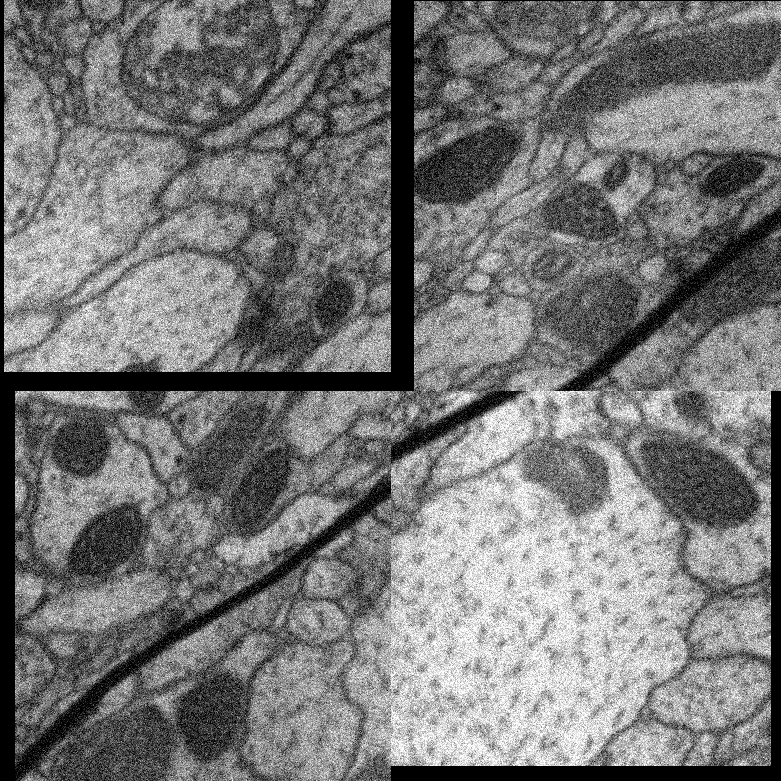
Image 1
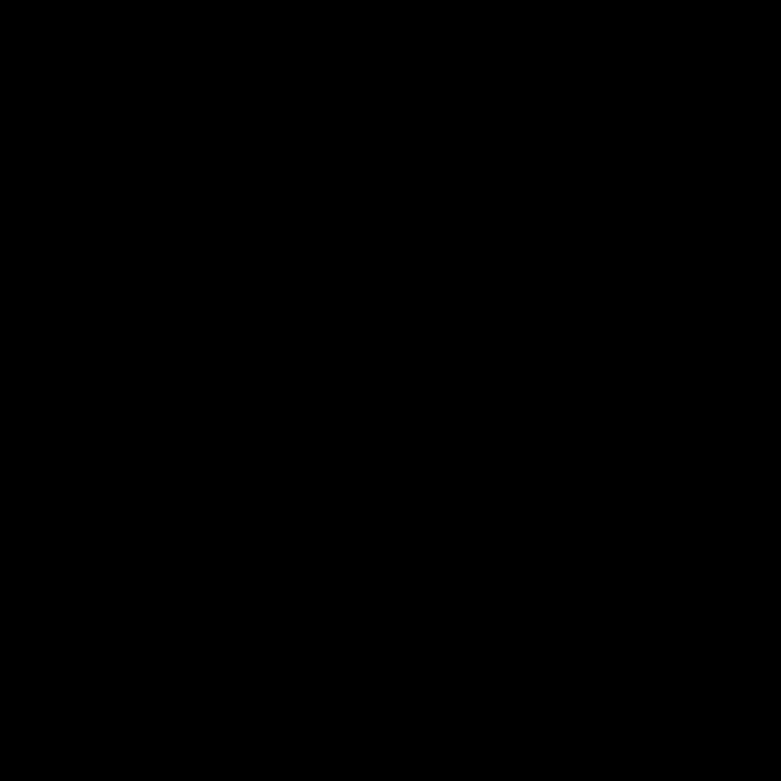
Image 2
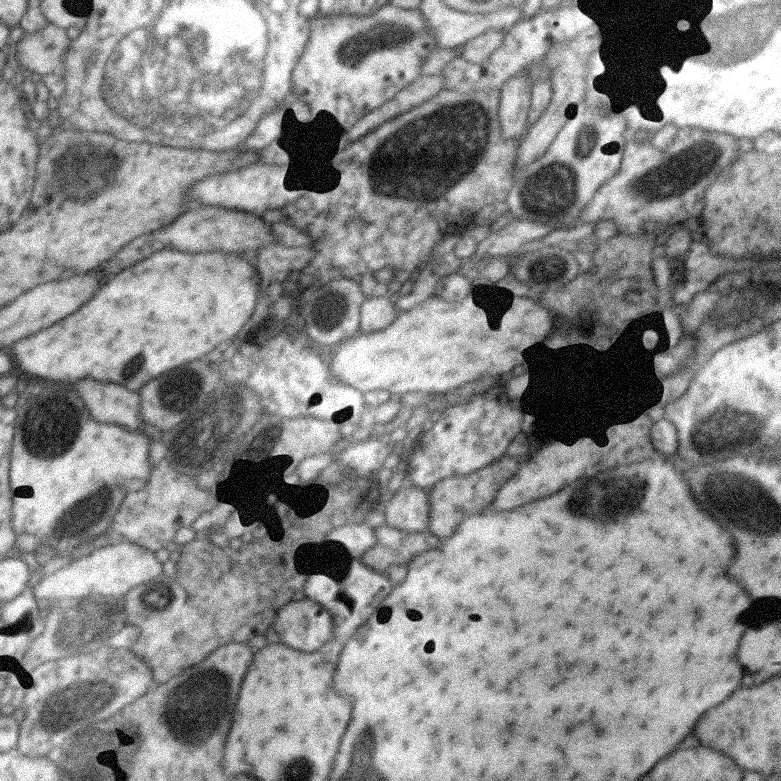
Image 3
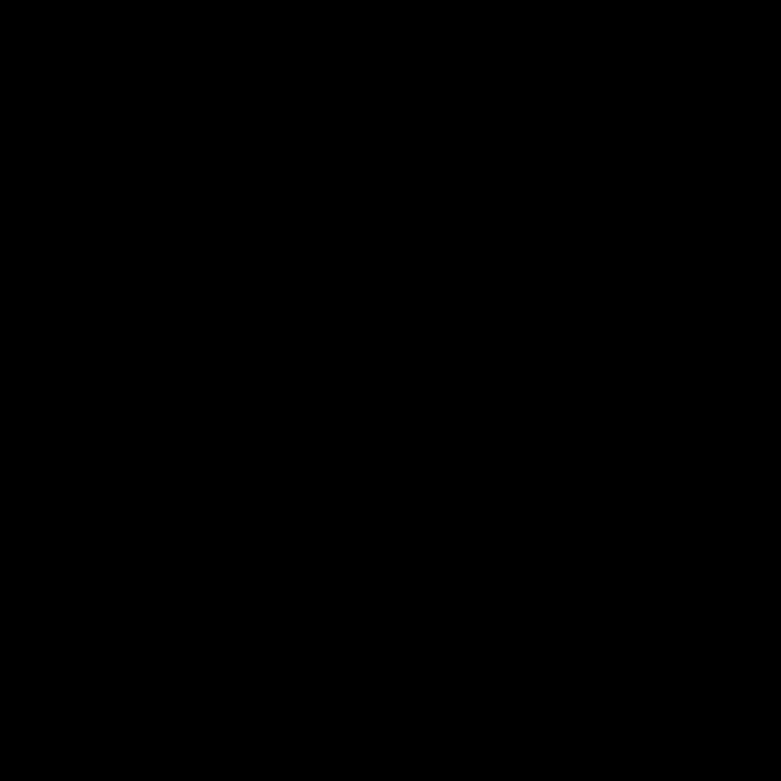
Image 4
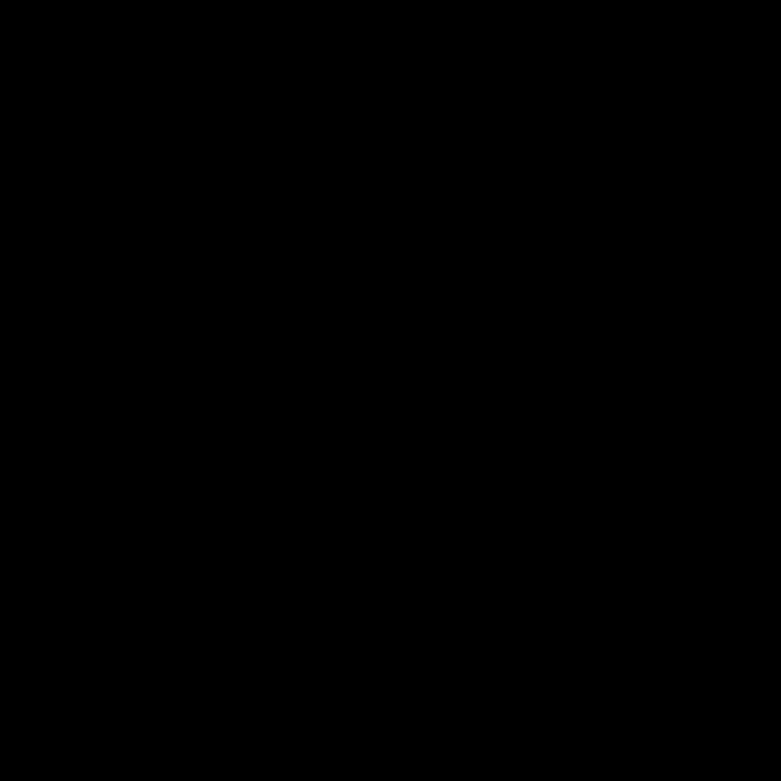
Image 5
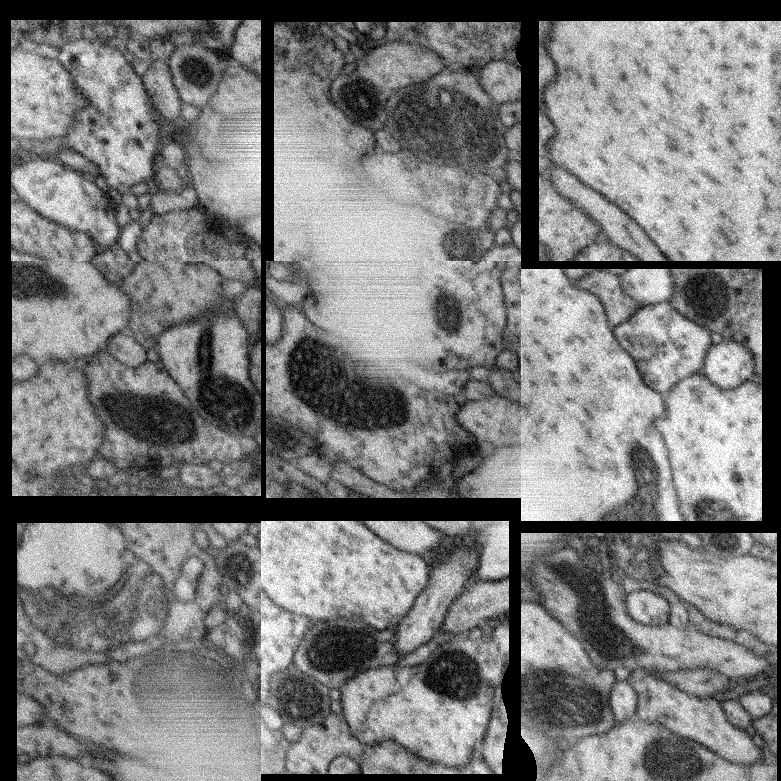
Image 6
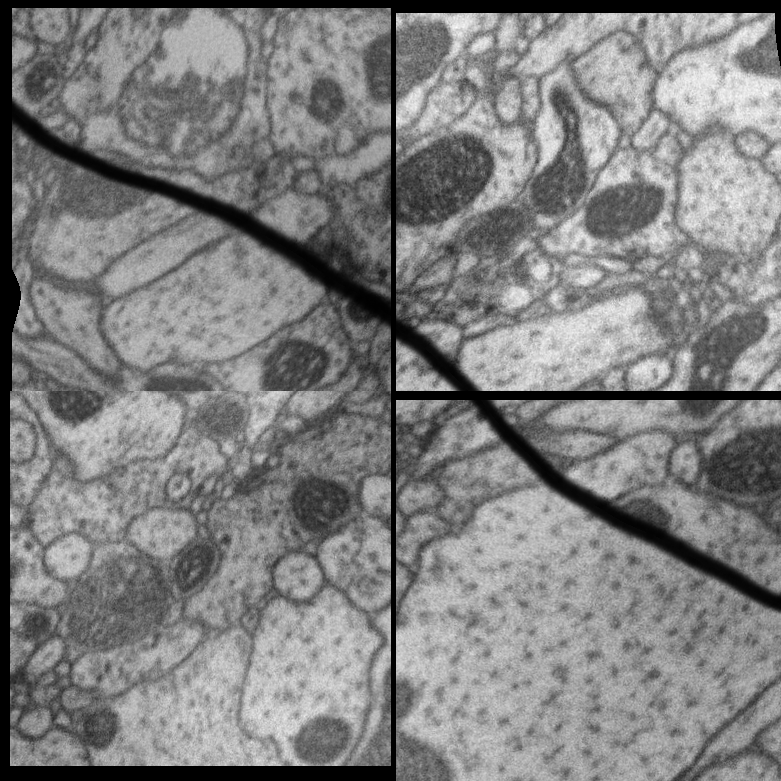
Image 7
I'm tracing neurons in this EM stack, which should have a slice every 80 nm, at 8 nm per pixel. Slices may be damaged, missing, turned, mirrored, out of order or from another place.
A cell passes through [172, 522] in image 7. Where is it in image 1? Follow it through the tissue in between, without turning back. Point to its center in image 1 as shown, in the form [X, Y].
[141, 593]

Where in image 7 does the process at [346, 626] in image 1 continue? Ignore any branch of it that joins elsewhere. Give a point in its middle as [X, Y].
[298, 576]

